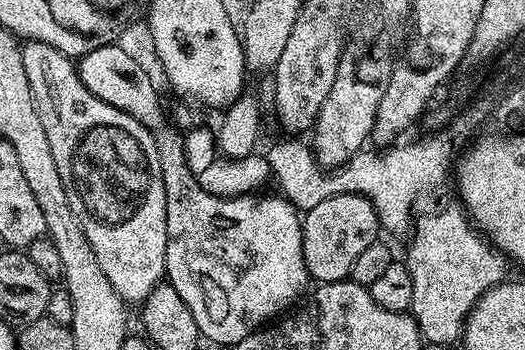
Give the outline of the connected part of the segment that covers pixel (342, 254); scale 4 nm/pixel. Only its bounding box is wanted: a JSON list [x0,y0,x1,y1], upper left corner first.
[303,193,381,284]

